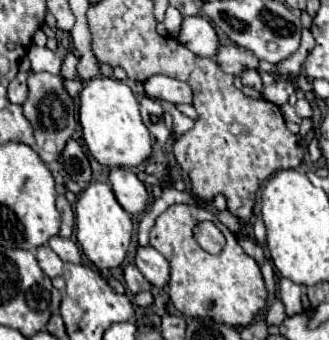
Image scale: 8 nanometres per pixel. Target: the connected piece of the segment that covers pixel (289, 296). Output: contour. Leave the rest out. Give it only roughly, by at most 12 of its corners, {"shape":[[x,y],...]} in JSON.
{"shape":[[279,281],[279,297],[293,317],[303,313],[301,285]]}

